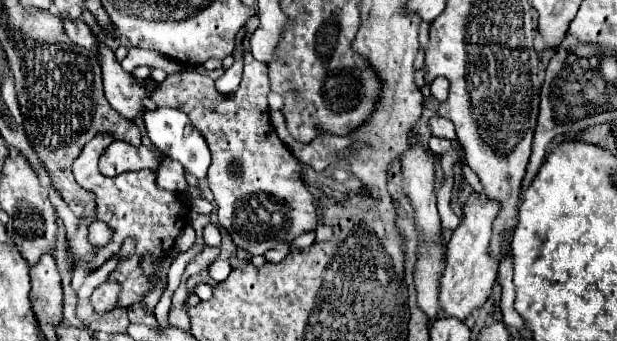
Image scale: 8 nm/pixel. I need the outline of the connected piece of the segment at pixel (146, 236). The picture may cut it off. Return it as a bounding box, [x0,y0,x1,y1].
[68,133,190,307]

